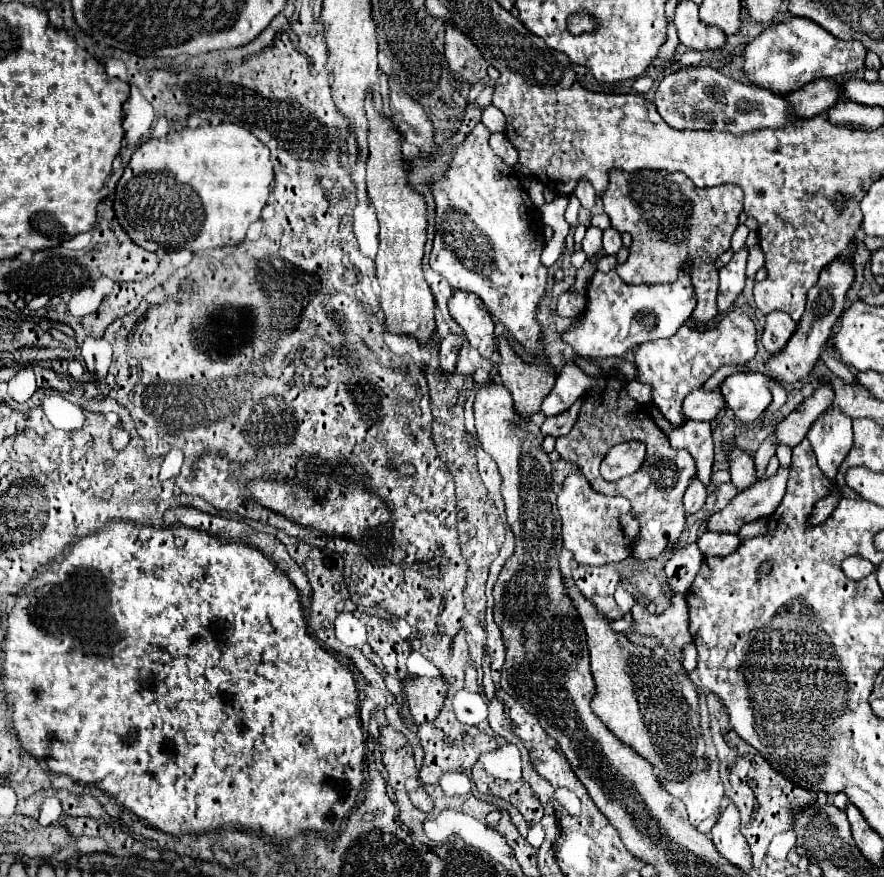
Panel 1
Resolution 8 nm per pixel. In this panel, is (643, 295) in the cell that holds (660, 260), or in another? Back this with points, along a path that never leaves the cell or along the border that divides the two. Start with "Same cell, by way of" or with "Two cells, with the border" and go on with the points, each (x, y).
Two cells, with the border (615, 269), (618, 276), (626, 284), (631, 285), (675, 282), (683, 271), (688, 270), (697, 300), (690, 322)

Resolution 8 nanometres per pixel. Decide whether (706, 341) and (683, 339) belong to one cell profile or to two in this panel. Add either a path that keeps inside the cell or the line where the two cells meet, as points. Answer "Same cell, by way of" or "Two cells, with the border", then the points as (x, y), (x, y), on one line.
Same cell, by way of (695, 344)

